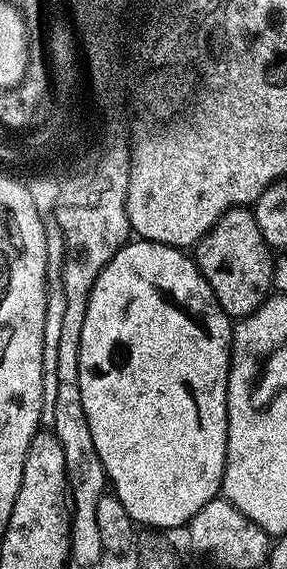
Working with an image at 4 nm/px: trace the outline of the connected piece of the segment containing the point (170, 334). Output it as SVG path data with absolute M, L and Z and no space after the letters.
M133 239L114 255L107 267L103 267L99 279L95 279L95 287L87 303L87 315L83 319L83 339L79 339L79 395L83 395L87 427L91 427L91 439L95 439L95 451L99 451L108 484L119 503L127 507L127 515L131 515L131 519L138 526L181 529L189 524L189 520L201 507L206 507L207 503L219 497L227 459L227 383L229 355L232 352L231 318L225 314L223 307L219 307L211 287L197 267L196 260L188 252L176 249L174 245Z

